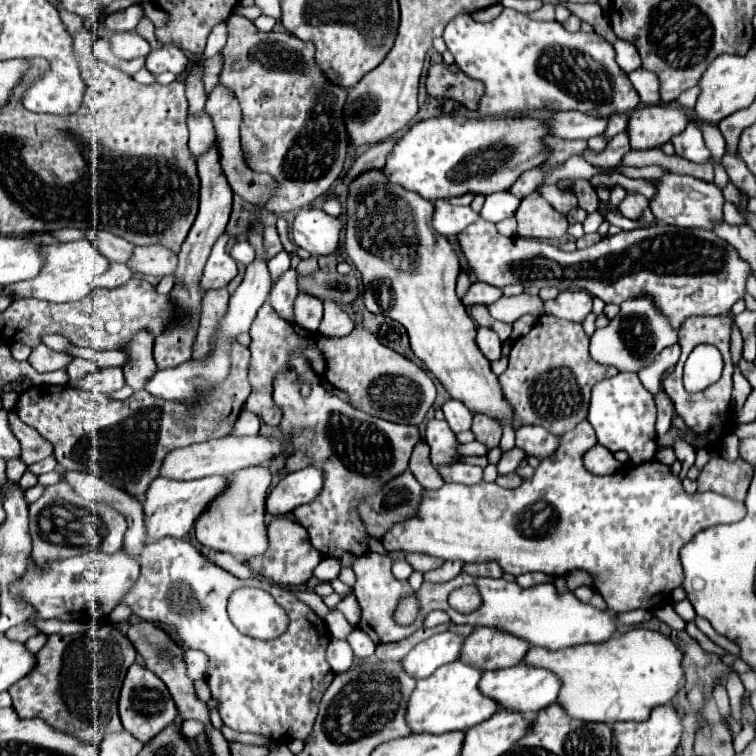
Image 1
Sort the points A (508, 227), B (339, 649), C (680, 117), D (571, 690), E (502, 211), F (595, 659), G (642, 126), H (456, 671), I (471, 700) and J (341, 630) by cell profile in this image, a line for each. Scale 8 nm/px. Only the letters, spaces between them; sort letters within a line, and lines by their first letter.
A
B
C G
D F
E
H I
J

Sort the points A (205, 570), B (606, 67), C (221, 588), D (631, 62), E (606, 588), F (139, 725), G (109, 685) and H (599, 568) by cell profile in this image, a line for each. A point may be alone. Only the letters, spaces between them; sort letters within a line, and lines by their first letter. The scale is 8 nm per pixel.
A C
B
D
E H
F
G

